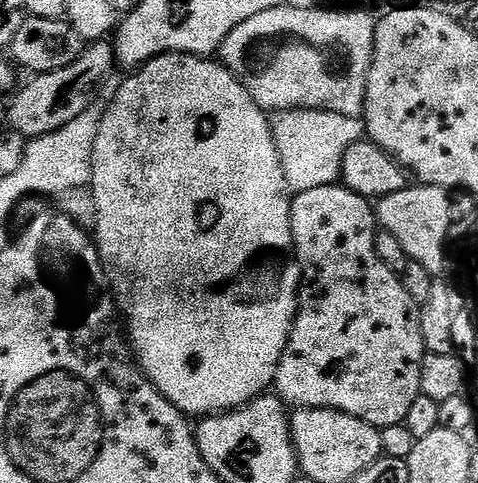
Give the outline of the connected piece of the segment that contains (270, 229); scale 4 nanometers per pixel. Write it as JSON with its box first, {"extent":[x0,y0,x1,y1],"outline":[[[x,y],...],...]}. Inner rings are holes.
{"extent":[91,55,301,417],"outline":[[[158,55],[128,75],[131,76],[116,89],[107,112],[102,112],[93,141],[91,188],[97,209],[93,228],[95,248],[99,251],[107,281],[111,285],[111,294],[115,296],[118,314],[125,320],[125,335],[139,370],[181,414],[188,417],[222,415],[258,399],[274,384],[279,362],[299,312],[301,280],[291,232],[293,195],[287,189],[281,157],[277,157],[268,112],[255,104],[241,81],[237,81],[237,77],[233,77],[222,62],[198,55]]]}

